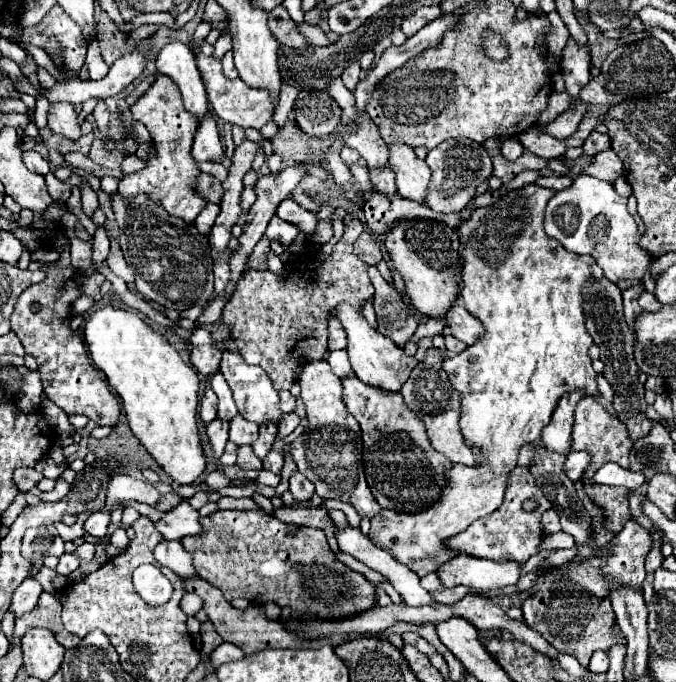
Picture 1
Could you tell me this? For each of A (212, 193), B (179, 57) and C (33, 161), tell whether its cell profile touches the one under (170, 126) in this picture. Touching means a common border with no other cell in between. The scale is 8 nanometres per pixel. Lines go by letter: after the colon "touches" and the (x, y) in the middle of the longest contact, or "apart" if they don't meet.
A: touches (196, 191)
B: touches (181, 97)
C: apart

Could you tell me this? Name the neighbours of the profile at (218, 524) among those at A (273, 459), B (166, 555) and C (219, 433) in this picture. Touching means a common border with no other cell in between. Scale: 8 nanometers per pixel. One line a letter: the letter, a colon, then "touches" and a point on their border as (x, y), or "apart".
A: apart
B: touches (190, 556)
C: apart

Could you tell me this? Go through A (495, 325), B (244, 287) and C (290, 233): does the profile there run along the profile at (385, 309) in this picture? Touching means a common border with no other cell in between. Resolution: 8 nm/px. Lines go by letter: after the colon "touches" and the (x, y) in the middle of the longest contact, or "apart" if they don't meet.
A: apart
B: touches (370, 282)
C: apart

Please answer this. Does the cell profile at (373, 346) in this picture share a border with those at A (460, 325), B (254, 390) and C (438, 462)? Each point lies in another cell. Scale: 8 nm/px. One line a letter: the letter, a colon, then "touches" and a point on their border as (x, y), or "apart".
A: apart
B: apart
C: touches (373, 386)

